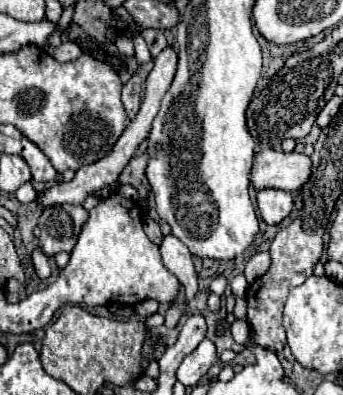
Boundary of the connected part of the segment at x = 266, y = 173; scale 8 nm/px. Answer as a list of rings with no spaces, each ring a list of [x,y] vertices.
[[[267,148],[263,152],[255,152],[253,168],[251,168],[251,188],[277,188],[285,192],[299,190],[311,174],[311,160],[305,154],[297,152],[279,152]]]

